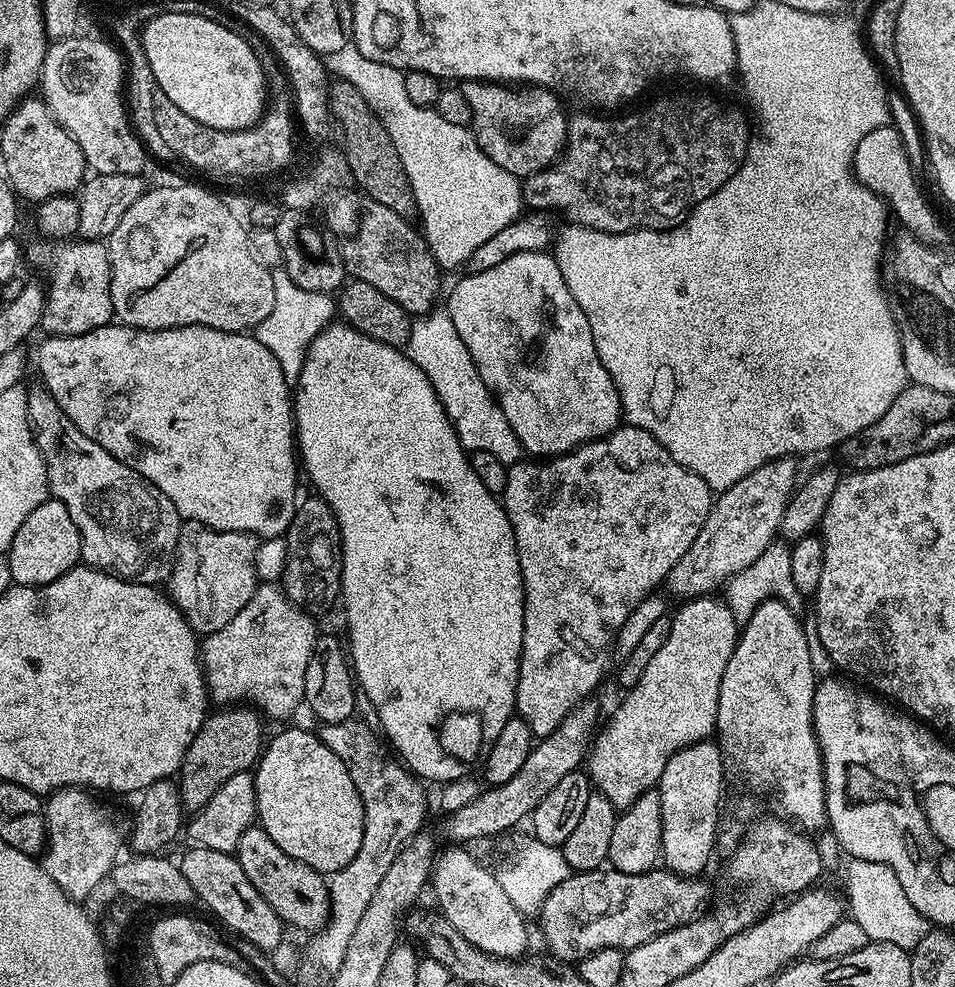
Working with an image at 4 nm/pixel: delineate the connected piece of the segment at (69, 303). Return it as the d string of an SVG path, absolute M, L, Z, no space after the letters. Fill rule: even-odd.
M73 239L71 242L56 242L48 249L47 243L36 244L27 249L26 256L40 268L49 268L52 277L46 280L46 295L42 313L42 328L48 336L77 336L90 330L104 330L113 323L114 313L110 298L110 254L104 240Z

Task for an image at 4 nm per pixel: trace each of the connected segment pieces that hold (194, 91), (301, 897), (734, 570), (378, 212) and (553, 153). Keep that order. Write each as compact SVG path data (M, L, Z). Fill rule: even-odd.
M170 14L153 16L142 28L142 58L150 62L150 70L156 79L156 87L182 114L190 114L198 122L218 130L240 130L251 128L264 114L268 98L268 85L264 79L264 68L244 41L244 37L226 29L217 20L202 18L198 14Z
M253 826L242 834L236 847L235 857L239 860L242 870L246 870L246 878L254 882L254 890L270 902L270 906L280 915L285 925L301 928L305 934L320 931L328 918L328 910L332 903L328 897L328 880L321 873L315 872L306 862L298 858L290 858L266 834L266 830Z
M784 456L780 460L766 462L762 466L758 466L758 470L746 474L746 478L742 478L742 482L734 482L734 486L730 486L726 491L719 493L719 495L713 499L710 514L706 518L702 530L698 530L698 538L694 538L694 542L690 542L690 550L686 550L686 554L682 554L682 558L678 558L678 562L670 570L670 574L668 575L666 588L669 588L669 590L677 596L677 601L687 602L696 599L697 596L706 596L715 593L717 591L715 588L718 588L718 590L723 589L733 576L738 575L740 571L746 569L752 562L757 562L758 558L761 557L762 552L773 544L780 531L782 514L786 510L786 506L788 505L792 493L795 492L798 487L798 476L796 480L796 464L797 461L790 456Z
M348 191L337 193L327 203L329 206L326 212L326 222L338 242L340 248L338 254L344 263L345 271L353 279L368 282L370 286L381 290L386 297L394 298L411 315L423 315L431 311L435 307L434 302L440 290L442 270L437 266L423 233L407 217L398 214L392 207L384 206L359 191Z
M470 80L463 85L464 100L472 115L470 127L478 146L502 170L517 178L527 178L552 167L568 143L565 105L557 93L535 86L509 86L490 80Z

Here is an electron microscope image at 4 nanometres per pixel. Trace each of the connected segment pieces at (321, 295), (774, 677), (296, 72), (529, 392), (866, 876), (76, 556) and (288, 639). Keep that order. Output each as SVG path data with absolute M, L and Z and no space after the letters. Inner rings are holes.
M283 267L273 268L271 273L274 278L274 310L270 310L270 314L266 314L266 318L262 318L262 322L256 324L254 335L258 338L258 342L262 342L262 346L266 346L274 354L274 358L278 358L278 366L282 366L282 374L288 385L292 386L295 385L298 374L302 374L302 366L306 362L306 354L310 350L314 338L318 338L318 334L325 325L331 323L337 315L338 304L329 293L302 290L302 286L290 282L290 274L286 274Z
M781 599L762 601L753 616L739 629L736 649L730 662L726 662L726 674L722 674L715 735L718 737L720 751L724 753L727 775L737 776L752 791L730 790L722 798L723 812L717 829L715 851L722 860L728 859L737 849L748 829L761 815L760 806L767 802L775 808L777 815L810 834L816 833L817 828L823 829L827 821L827 809L824 806L824 759L820 756L820 744L816 741L812 721L818 677L811 668L801 617L796 617L790 609L792 608Z
M264 4L235 5L234 11L240 19L246 21L250 27L272 47L272 52L280 59L280 65L288 76L288 86L294 101L294 112L299 123L308 127L308 132L316 136L330 128L330 73L325 61L310 50L298 38L291 20L280 16L272 8ZM329 79L329 80L328 80ZM304 123L304 124L303 124Z
M547 251L510 254L510 258L502 258L502 262L498 262L498 266L490 266L490 270L469 271L467 275L453 286L452 293L448 296L446 310L450 314L450 322L454 322L454 327L458 329L462 342L466 342L466 350L470 350L470 358L474 358L474 366L482 378L482 382L486 382L486 386L496 397L498 406L502 406L502 414L506 414L506 422L510 422L514 434L518 434L520 447L529 457L561 456L563 452L568 452L591 440L602 438L615 428L621 427L620 395L610 374L606 374L606 366L602 366L602 362L598 358L590 322L586 322L586 314L582 314L582 306L578 306L574 294L570 294L570 286L566 286L566 278L562 278L562 270L558 270L555 255L549 254Z
M849 859L847 863L844 882L850 918L858 922L871 943L890 942L910 952L932 930L932 926L910 903L893 868L886 863L865 859Z
M53 498L44 500L42 506L22 522L6 555L12 579L20 586L49 584L77 567L81 563L79 530L66 506Z
M264 582L257 587L254 598L250 598L250 602L246 602L246 606L242 606L242 610L238 610L238 614L234 614L234 618L230 618L230 622L226 622L226 626L222 626L222 630L217 632L209 632L200 640L200 662L204 666L204 679L208 682L208 694L213 701L217 700L220 706L240 706L247 702L249 705L255 706L269 721L284 720L296 707L304 704L304 687L306 686L306 666L312 657L312 651L316 645L316 637L318 629L311 615L304 609L298 607L292 599L285 594L283 587L276 582Z

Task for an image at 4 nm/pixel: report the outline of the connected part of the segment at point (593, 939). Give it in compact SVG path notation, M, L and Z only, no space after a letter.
M660 866L642 874L622 874L615 870L573 871L566 882L550 890L538 913L540 928L548 943L547 951L555 959L579 962L603 948L627 950L642 942L650 942L650 938L658 938L658 934L666 934L666 930L674 930L680 924L690 923L709 907L708 888L702 881L700 878L677 876L675 872L669 872Z

